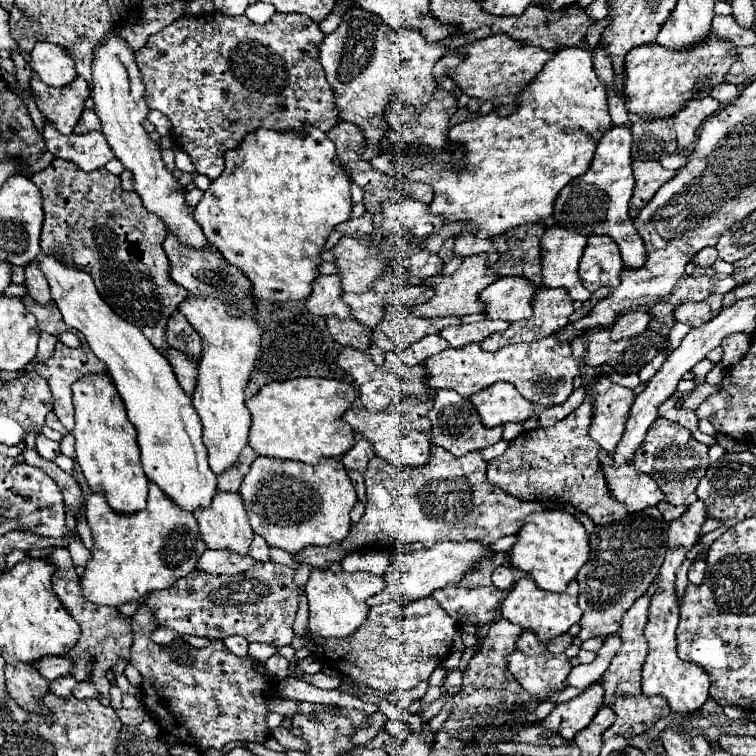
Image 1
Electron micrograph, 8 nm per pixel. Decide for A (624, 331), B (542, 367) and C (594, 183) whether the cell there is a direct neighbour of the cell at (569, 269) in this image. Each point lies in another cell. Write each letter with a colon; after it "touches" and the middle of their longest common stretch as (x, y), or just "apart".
A: apart
B: apart
C: touches (567, 228)

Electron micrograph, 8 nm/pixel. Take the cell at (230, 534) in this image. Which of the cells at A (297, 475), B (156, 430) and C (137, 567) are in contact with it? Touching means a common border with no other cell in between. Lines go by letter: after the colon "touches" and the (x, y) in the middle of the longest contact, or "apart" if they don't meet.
A: touches (246, 512)
B: touches (209, 503)
C: touches (199, 530)

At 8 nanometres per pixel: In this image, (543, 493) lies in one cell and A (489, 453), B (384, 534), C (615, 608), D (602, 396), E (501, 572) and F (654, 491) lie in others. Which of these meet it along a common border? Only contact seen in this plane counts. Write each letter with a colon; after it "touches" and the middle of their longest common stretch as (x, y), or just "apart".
A: touches (500, 454)
B: touches (487, 478)
C: touches (613, 522)
D: touches (593, 413)
E: apart
F: touches (611, 493)

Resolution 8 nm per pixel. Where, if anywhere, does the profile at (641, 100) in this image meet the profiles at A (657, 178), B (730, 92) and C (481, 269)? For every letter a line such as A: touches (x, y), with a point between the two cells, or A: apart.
A: apart
B: touches (715, 86)
C: apart

